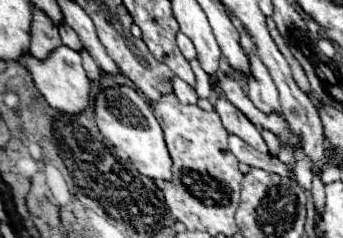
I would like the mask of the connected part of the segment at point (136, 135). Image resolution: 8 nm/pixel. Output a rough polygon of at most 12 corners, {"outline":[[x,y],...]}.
{"outline":[[134,89],[96,97],[100,133],[152,181],[172,157],[152,105]]}

